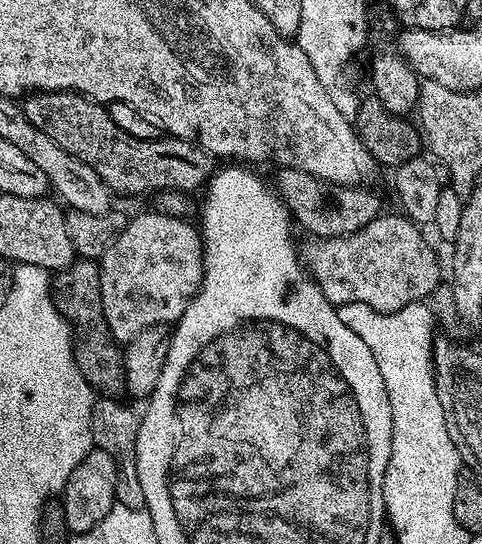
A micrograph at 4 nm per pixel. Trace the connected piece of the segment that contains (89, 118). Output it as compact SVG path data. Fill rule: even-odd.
M70 90L29 93L23 99L22 109L26 120L30 120L38 132L46 132L46 136L50 136L58 148L70 152L70 156L94 168L109 190L117 195L144 194L147 190L192 192L195 186L203 187L218 166L213 155L193 142L187 142L185 138L139 138L130 136L130 132L122 132L122 128L110 120L107 109L101 103Z

